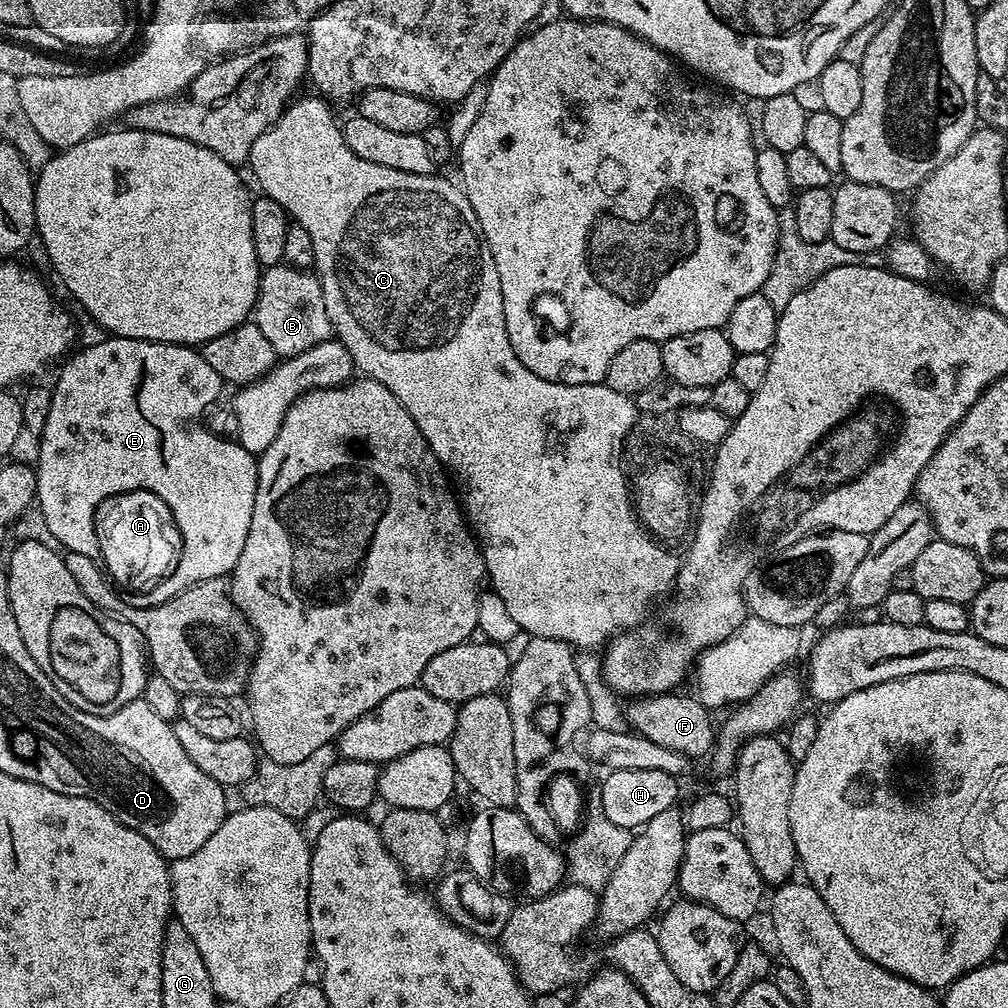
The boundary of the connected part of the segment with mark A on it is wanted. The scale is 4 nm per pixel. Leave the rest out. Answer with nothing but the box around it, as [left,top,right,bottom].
[92,484,184,602]

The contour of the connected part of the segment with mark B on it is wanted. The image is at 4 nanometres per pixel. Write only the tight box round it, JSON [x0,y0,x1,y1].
[254,263,334,358]

